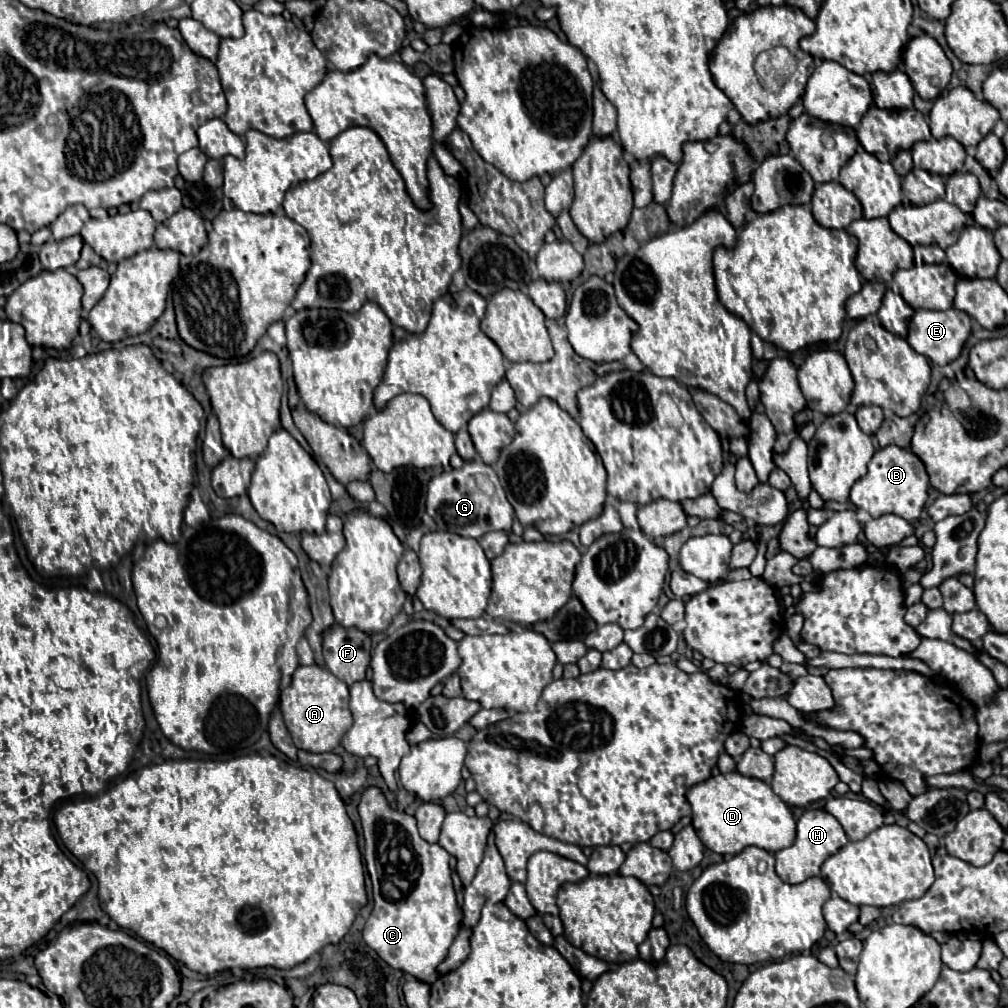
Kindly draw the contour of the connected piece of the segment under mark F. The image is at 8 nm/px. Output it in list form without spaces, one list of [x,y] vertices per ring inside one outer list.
[[[333,625],[325,631],[323,639],[323,657],[327,669],[343,679],[349,687],[351,683],[363,681],[367,675],[369,659],[371,659],[371,639],[357,627],[341,627]]]

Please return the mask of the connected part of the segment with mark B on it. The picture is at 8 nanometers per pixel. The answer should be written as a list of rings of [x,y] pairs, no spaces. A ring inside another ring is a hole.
[[[881,447],[869,461],[869,471],[851,487],[851,503],[859,509],[871,513],[871,517],[881,517],[885,513],[895,513],[911,523],[915,523],[925,507],[929,489],[929,477],[921,459],[903,447]]]

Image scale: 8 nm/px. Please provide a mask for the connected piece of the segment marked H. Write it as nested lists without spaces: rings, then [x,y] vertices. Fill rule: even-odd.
[[[809,809],[797,821],[797,839],[795,839],[795,843],[791,847],[775,853],[777,875],[789,885],[797,885],[797,883],[803,883],[809,877],[817,877],[823,861],[827,857],[835,855],[835,851],[839,851],[847,841],[849,839],[845,835],[841,823],[833,815],[829,815],[827,811],[821,811],[821,809],[819,811]]]

